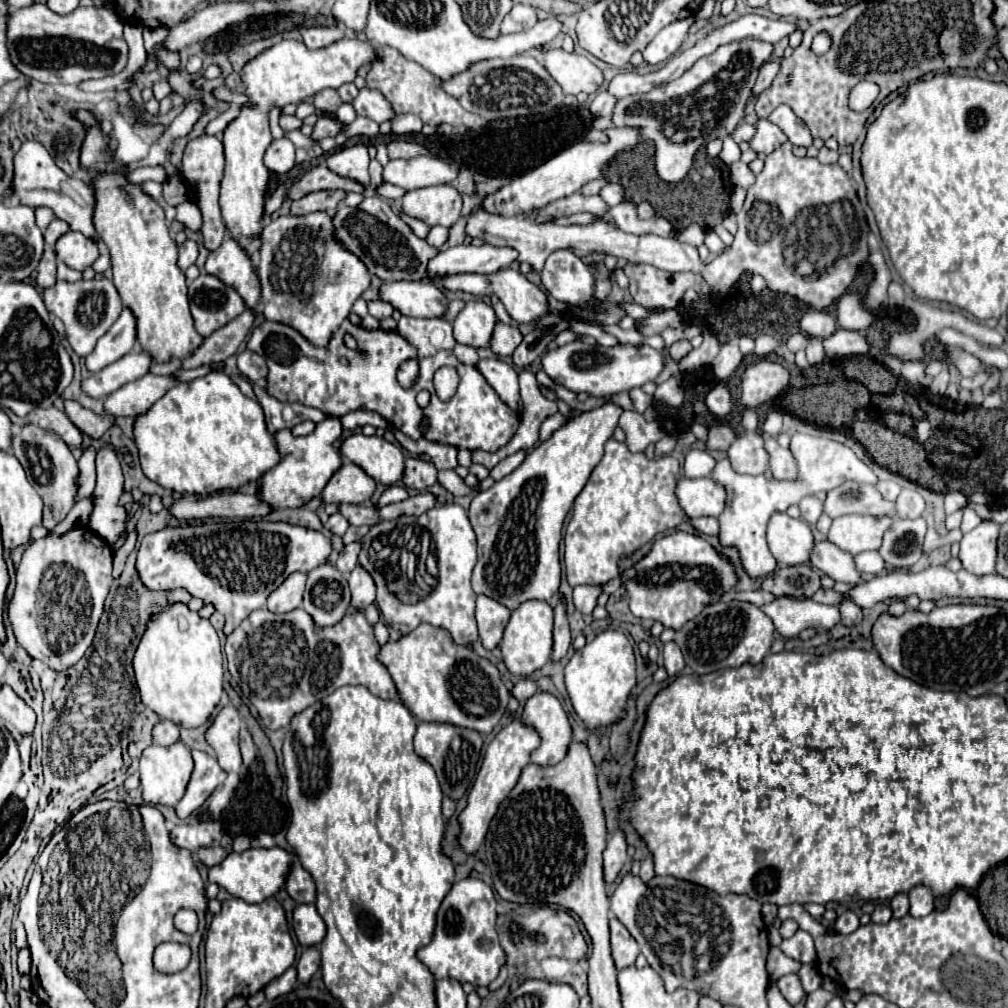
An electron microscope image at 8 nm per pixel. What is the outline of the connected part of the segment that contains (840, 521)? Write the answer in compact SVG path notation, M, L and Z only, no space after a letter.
M843 515L833 519L827 539L851 555L857 555L859 551L877 551L891 521L889 515Z

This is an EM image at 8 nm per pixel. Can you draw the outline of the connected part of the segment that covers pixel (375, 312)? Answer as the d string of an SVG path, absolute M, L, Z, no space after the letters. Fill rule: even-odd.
M375 299L375 301L369 301L367 303L367 307L369 307L369 315L373 315L375 319L385 319L385 317L391 317L391 305L387 303L387 301L383 301L383 299Z

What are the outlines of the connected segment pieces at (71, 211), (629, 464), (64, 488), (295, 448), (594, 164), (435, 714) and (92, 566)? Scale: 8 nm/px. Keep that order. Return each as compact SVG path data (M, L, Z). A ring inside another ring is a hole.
M37 141L23 143L23 147L13 159L13 167L15 169L13 169L13 179L11 179L11 191L13 191L13 197L21 205L27 205L31 209L49 207L55 213L55 217L65 221L73 231L81 231L85 237L97 237L95 227L91 223L93 205L95 205L93 189L85 185L83 181L73 179L67 173L63 173L63 169L55 165L53 157L47 153L43 145L39 145Z
M613 437L605 443L605 455L577 495L565 533L565 565L571 587L607 583L619 575L619 557L681 523L683 513L675 497L677 475L679 461L671 455L649 461L645 453L631 453Z
M33 423L21 427L21 433L11 439L11 449L13 455L19 459L19 463L23 465L29 483L43 499L43 527L53 529L57 523L61 523L67 517L67 513L73 507L75 477L79 473L79 467L71 449L65 445L61 435L53 431L43 431Z
M327 417L321 423L317 423L315 431L307 437L293 437L289 429L277 431L273 437L279 447L281 461L255 481L259 485L257 499L269 505L271 511L283 511L283 509L299 509L307 501L317 497L327 485L329 477L341 465L341 457L335 447L335 441L341 437L341 431L343 431L341 421L335 417Z
M611 129L611 131L607 131L607 137L609 137L609 143L605 143L605 145L579 141L573 147L567 147L565 151L557 153L555 157L551 157L543 165L539 165L537 169L511 179L499 191L495 191L483 199L483 209L489 213L495 213L495 215L503 215L503 217L515 217L521 213L529 213L533 209L541 209L541 207L549 205L551 201L573 195L591 179L601 177L603 167L609 165L609 161L615 157L615 153L619 153L621 149L635 147L639 141L637 129Z
M419 625L417 629L401 635L397 641L387 641L379 647L379 661L391 673L397 687L397 695L417 721L447 721L475 729L479 733L491 733L507 709L509 691L501 681L499 669L485 657L479 657L471 647L457 645L451 635L431 625Z
M83 525L71 527L65 535L49 531L47 537L31 541L17 567L15 595L7 607L17 643L29 657L65 671L85 655L113 581L111 567L111 547Z

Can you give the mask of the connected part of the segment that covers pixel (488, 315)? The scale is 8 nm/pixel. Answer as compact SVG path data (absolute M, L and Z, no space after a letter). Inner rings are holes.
M481 299L467 301L465 309L453 321L453 335L459 343L475 349L489 347L497 321L497 313L489 303L483 303Z

